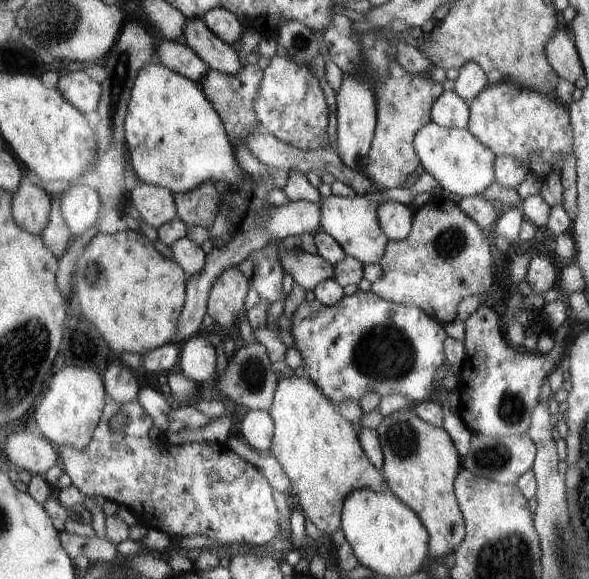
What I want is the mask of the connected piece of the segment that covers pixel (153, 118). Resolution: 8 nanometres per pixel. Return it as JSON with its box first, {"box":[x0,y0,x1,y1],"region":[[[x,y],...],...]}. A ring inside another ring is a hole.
{"box":[126,62,253,193],"region":[[[159,62],[145,67],[138,77],[126,117],[126,138],[132,153],[131,166],[135,180],[163,186],[173,193],[191,191],[205,182],[224,181],[228,185],[239,186],[253,179],[235,159],[235,145],[226,122],[207,97],[203,84]]]}

